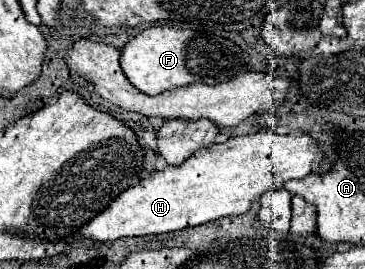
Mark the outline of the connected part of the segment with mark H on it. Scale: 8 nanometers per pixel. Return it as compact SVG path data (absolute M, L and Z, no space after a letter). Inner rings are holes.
M259 131L255 135L245 137L229 137L223 143L213 143L205 149L195 151L189 159L185 159L181 165L165 167L163 171L153 171L151 177L141 179L137 185L127 187L127 191L121 191L111 205L95 215L89 223L85 223L81 229L77 229L77 235L83 239L93 239L99 243L115 241L121 237L143 237L143 235L161 235L171 231L181 231L187 227L203 225L227 215L243 215L249 211L251 203L259 199L263 191L283 187L291 179L303 179L307 177L319 163L323 155L315 141L311 141L309 135L279 135L269 131Z

